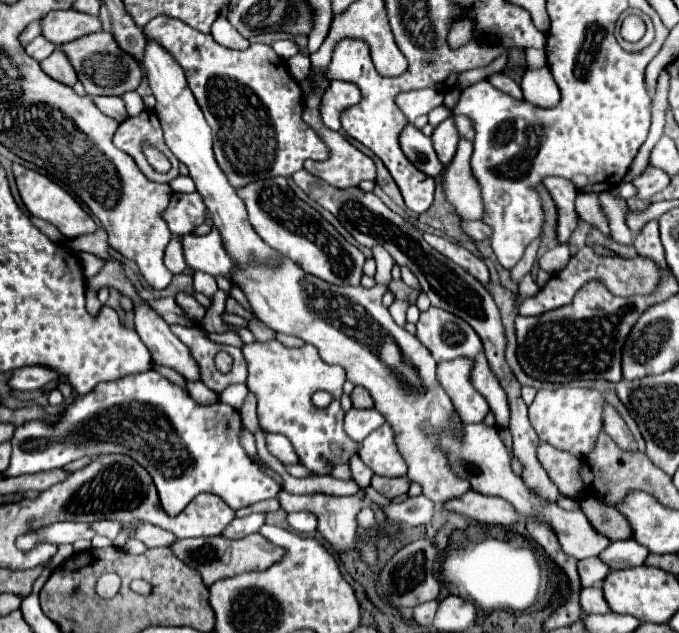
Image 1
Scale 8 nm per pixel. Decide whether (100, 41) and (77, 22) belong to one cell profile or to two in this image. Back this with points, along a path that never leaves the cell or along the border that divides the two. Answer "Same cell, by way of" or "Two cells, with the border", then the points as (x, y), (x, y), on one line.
Two cells, with the border (61, 47), (62, 45), (72, 42), (73, 40), (77, 40), (77, 38), (82, 38), (87, 34), (94, 34), (95, 32), (101, 31), (102, 29)

